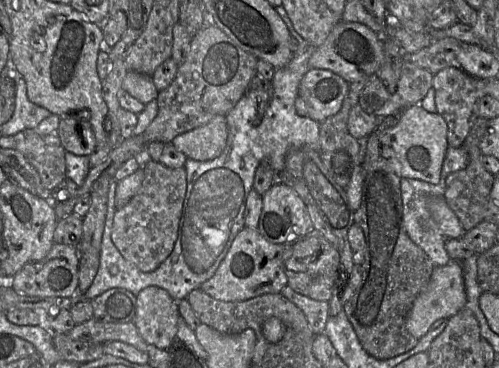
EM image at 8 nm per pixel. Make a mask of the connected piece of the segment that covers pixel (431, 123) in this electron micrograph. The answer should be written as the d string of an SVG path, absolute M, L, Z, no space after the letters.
M413 105L399 115L399 120L388 128L379 139L382 154L392 162L395 172L401 178L416 179L437 185L447 154L448 126L438 113L430 113L420 105Z

